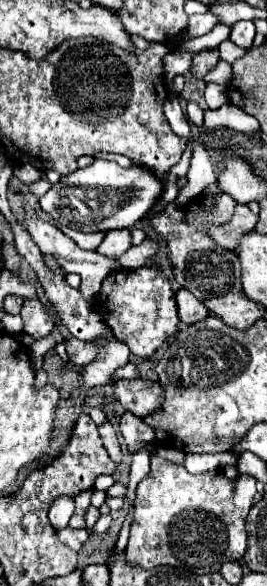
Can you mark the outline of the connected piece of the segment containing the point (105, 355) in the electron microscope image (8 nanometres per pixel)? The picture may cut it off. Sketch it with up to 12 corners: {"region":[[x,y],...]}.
{"region":[[99,342],[97,360],[81,372],[79,384],[93,388],[111,384],[117,368],[127,364],[129,348]]}

